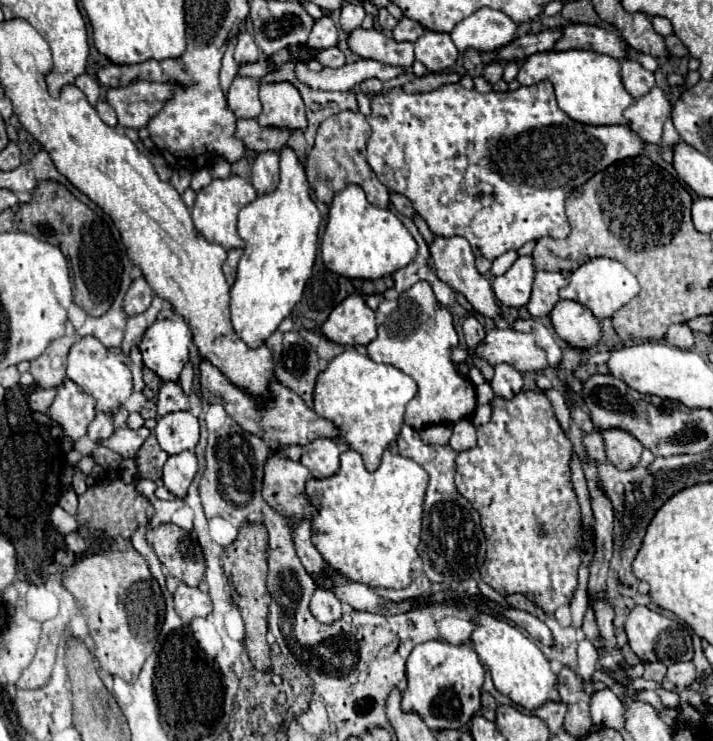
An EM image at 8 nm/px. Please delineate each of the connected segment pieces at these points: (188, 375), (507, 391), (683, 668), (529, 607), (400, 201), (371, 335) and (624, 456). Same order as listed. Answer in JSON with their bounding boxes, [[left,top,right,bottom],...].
[[179,360,193,396],[491,364,523,400],[663,662,697,694],[507,594,537,614],[391,194,417,218],[321,294,377,344],[601,428,643,468]]

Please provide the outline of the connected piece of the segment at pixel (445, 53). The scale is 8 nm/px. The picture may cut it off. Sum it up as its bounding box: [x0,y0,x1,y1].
[415,30,459,72]

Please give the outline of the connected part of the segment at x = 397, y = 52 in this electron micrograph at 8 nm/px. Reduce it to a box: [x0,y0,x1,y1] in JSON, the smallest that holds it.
[347,28,413,68]

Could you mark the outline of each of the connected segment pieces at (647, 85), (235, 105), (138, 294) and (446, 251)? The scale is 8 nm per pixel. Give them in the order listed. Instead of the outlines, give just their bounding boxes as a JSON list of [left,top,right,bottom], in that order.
[[621,60,655,100],[227,76,261,118],[123,278,153,316],[429,236,501,320]]

